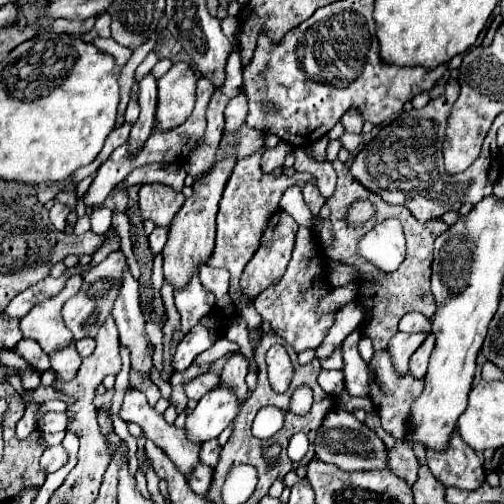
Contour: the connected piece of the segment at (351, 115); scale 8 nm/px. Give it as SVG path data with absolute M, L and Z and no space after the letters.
M351 108L351 110L347 110L347 112L341 116L341 124L345 126L347 132L359 134L361 128L363 128L363 116L361 116L361 112L359 112L357 108Z

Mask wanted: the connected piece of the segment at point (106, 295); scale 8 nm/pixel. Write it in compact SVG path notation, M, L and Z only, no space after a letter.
M119 250L119 252L111 252L101 264L97 264L85 278L83 278L83 286L79 290L79 294L75 294L71 300L65 302L63 306L63 320L69 326L69 330L73 332L73 338L95 338L97 330L101 326L101 322L105 322L105 318L111 314L115 298L121 290L121 282L123 282L123 274L129 270L127 264L127 256Z

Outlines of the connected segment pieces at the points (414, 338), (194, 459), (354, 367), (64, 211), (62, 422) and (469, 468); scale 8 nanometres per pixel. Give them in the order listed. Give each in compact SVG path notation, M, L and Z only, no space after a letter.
M397 332L395 338L389 342L389 350L393 354L393 364L397 366L397 374L405 374L407 372L407 364L409 358L413 356L413 352L423 344L423 340L429 336L429 332L417 332L417 334L405 334L405 332Z
M133 390L125 396L119 416L125 422L137 422L143 428L145 436L173 460L183 476L189 476L199 464L199 442L189 442L185 430L169 426L163 420L163 414L157 414L139 390Z
M355 330L345 338L345 342L341 346L341 354L343 354L343 362L345 362L345 366L343 366L345 390L349 392L349 396L369 396L367 364L357 352L359 338L361 338L361 334Z
M59 202L49 210L51 224L53 224L59 232L65 232L65 220L67 220L67 214L69 214L69 208L67 208L65 204L59 204Z
M48 412L40 421L38 421L38 427L44 433L56 433L60 431L66 431L68 424L67 415L65 413Z
M457 430L453 432L451 442L445 450L427 448L425 456L429 470L445 486L473 490L481 484L481 480L485 480L483 460L475 454L473 448L463 442L463 438L459 438Z

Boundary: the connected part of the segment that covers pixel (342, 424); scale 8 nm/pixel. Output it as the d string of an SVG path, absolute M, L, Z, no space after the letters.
M337 404L337 410L325 418L323 428L315 438L317 458L329 464L339 466L345 472L369 472L369 470L385 470L389 468L389 452L385 450L385 442L377 438L377 434L365 424L357 422L357 418Z

